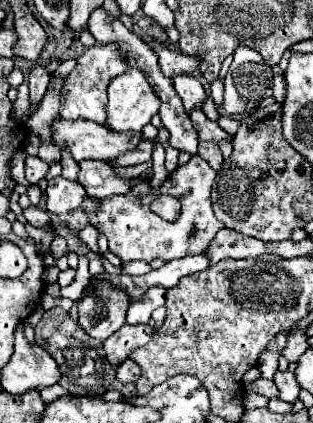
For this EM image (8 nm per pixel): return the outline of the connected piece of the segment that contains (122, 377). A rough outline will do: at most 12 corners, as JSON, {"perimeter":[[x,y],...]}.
{"perimeter":[[131,359],[117,367],[121,383],[135,383],[141,369]]}

